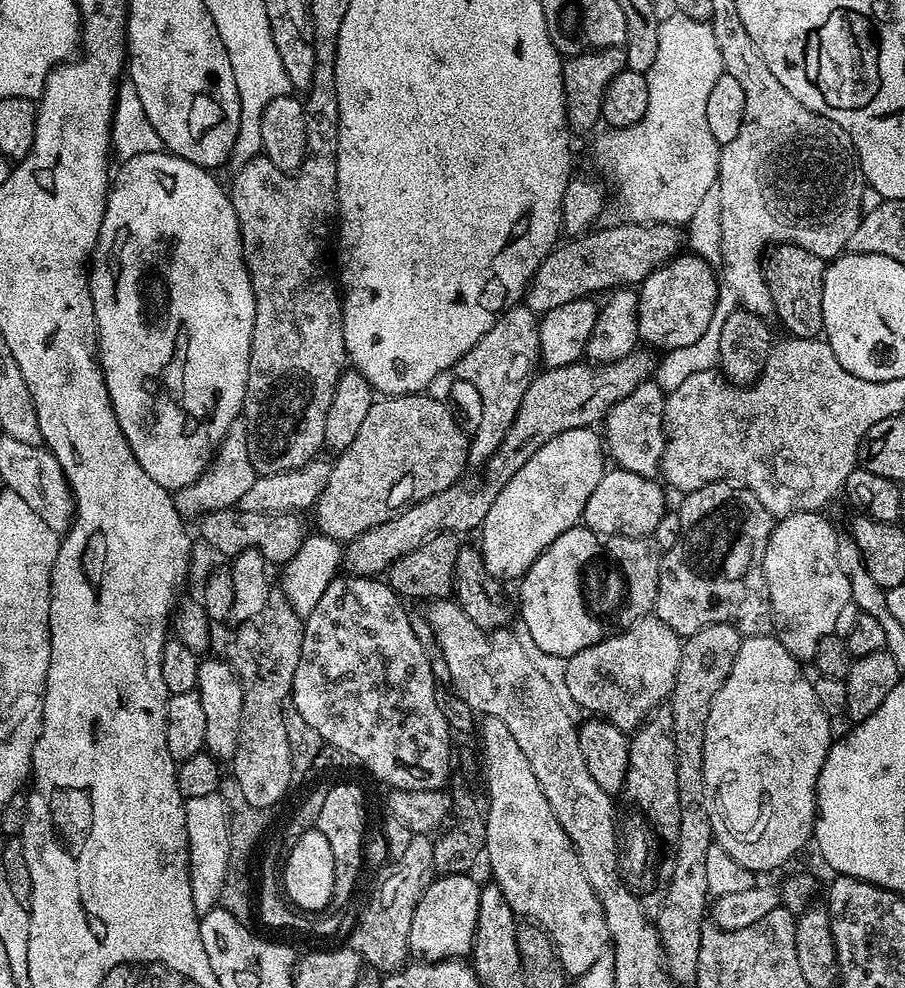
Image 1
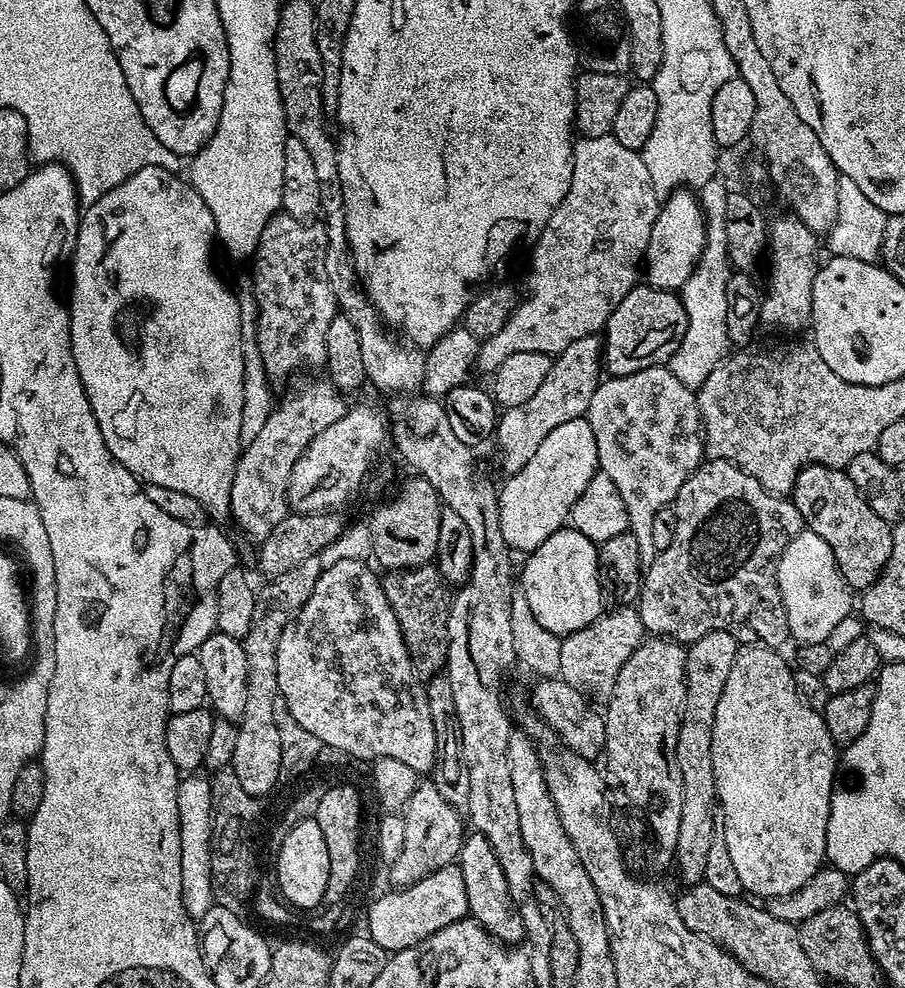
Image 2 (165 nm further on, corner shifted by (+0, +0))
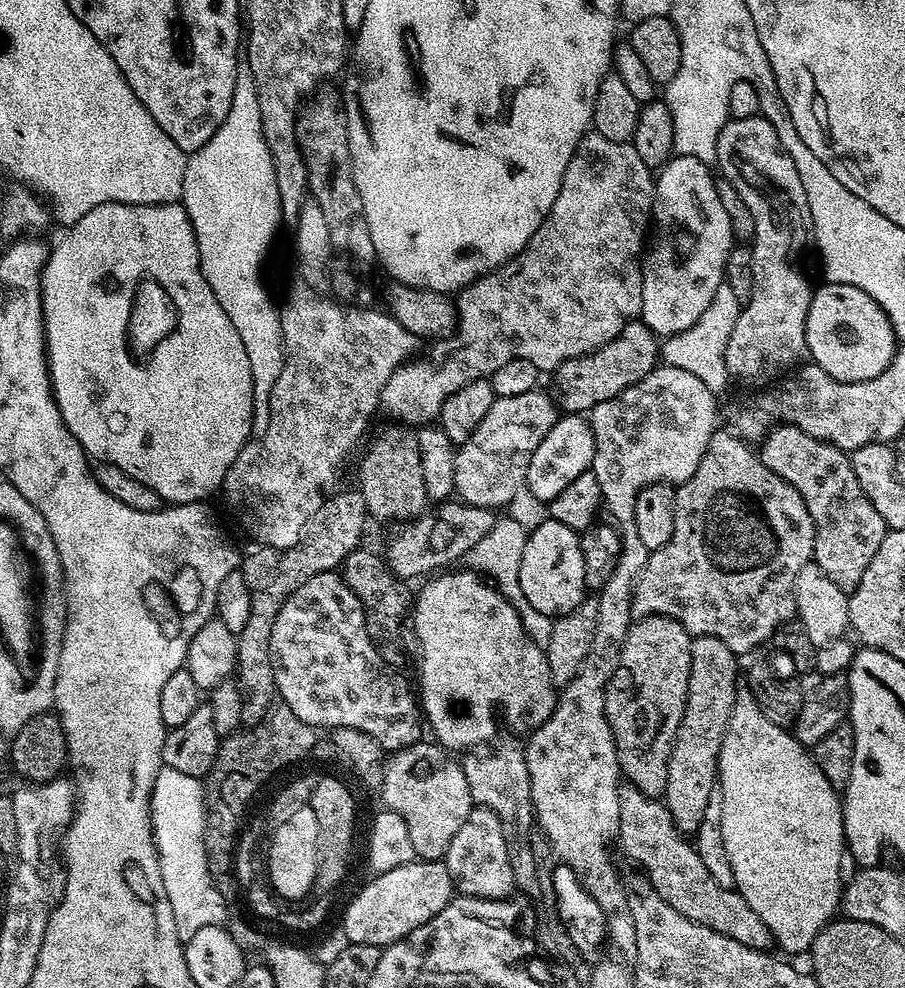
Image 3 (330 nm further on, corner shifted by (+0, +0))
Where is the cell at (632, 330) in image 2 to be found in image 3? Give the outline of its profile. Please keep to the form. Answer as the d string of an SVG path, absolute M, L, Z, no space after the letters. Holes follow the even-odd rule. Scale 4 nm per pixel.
M644 323L625 324L618 336L603 344L596 352L587 352L584 356L570 358L557 366L554 379L559 407L568 414L590 413L600 402L606 402L607 399L622 394L627 387L634 386L650 374L657 366L661 352L658 338Z

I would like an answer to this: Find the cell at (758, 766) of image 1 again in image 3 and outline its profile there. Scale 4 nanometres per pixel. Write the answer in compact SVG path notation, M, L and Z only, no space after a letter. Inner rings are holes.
M748 686L737 687L734 710L730 714L730 722L726 726L726 734L722 738L720 767L718 769L718 795L722 802L722 846L726 846L726 858L730 858L730 870L734 870L736 891L740 893L742 898L746 898L750 910L754 910L754 914L758 914L758 918L762 918L762 922L766 922L775 947L780 947L781 953L807 953L812 947L815 936L827 924L837 919L838 913L841 911L842 881L840 867L842 866L842 858L846 855L842 796L838 789L828 781L826 774L822 774L822 770L818 770L811 751L801 744L788 728L780 728L774 722L766 719L760 705L756 703L751 687Z

